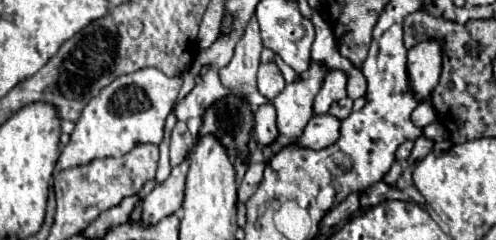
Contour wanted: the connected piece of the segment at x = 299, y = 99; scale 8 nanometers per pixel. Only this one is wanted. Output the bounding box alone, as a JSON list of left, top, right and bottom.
[264,62,328,160]

